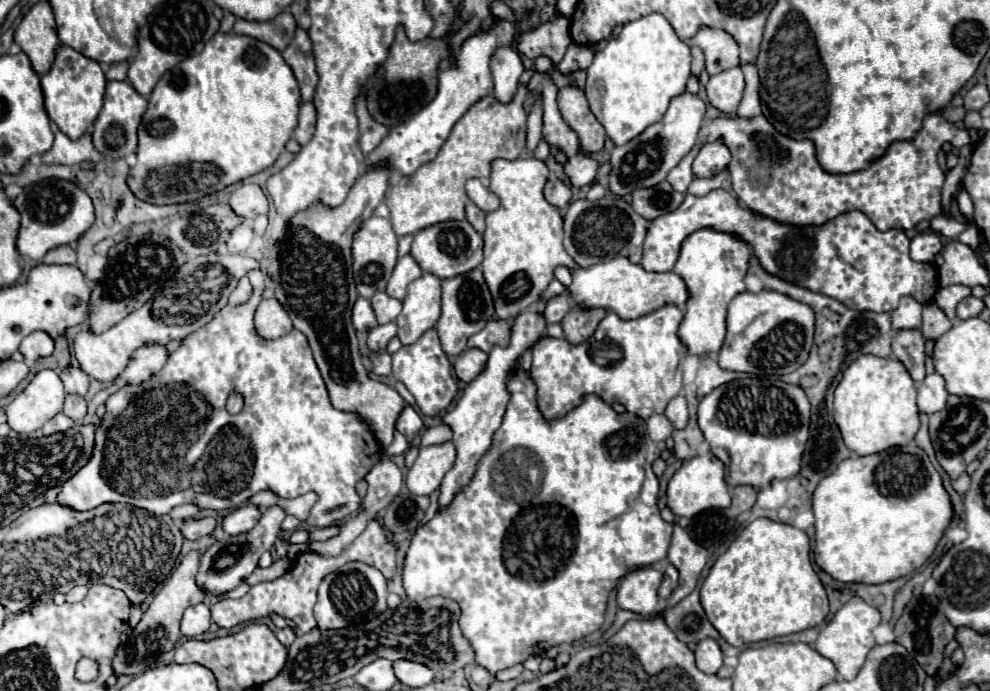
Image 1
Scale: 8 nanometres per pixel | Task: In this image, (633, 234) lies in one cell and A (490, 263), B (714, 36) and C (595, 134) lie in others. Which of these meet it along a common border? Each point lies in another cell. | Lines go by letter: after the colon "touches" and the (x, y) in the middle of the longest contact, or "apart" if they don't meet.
A: touches (563, 239)
B: apart
C: apart

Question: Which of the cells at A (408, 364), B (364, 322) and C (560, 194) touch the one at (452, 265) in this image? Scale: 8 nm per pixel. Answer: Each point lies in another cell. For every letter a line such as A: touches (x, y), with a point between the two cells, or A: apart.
A: apart
B: apart
C: apart

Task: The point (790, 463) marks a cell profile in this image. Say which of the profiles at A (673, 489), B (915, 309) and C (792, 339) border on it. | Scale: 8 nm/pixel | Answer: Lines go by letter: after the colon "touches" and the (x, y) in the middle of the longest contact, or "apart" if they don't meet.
A: touches (724, 477)
B: apart
C: touches (763, 377)

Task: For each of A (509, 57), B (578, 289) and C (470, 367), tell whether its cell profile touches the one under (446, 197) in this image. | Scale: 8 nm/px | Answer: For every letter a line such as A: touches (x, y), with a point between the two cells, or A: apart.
A: touches (501, 101)
B: apart
C: apart

